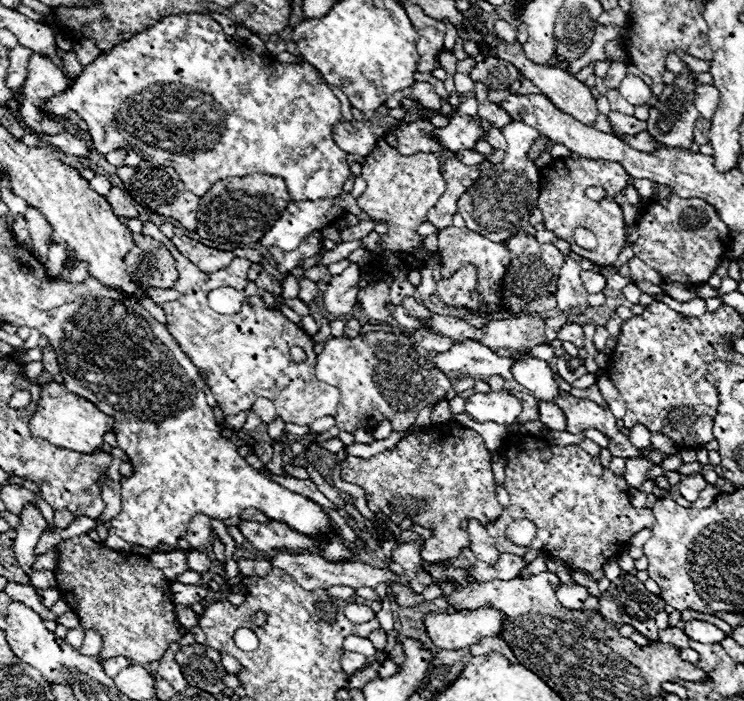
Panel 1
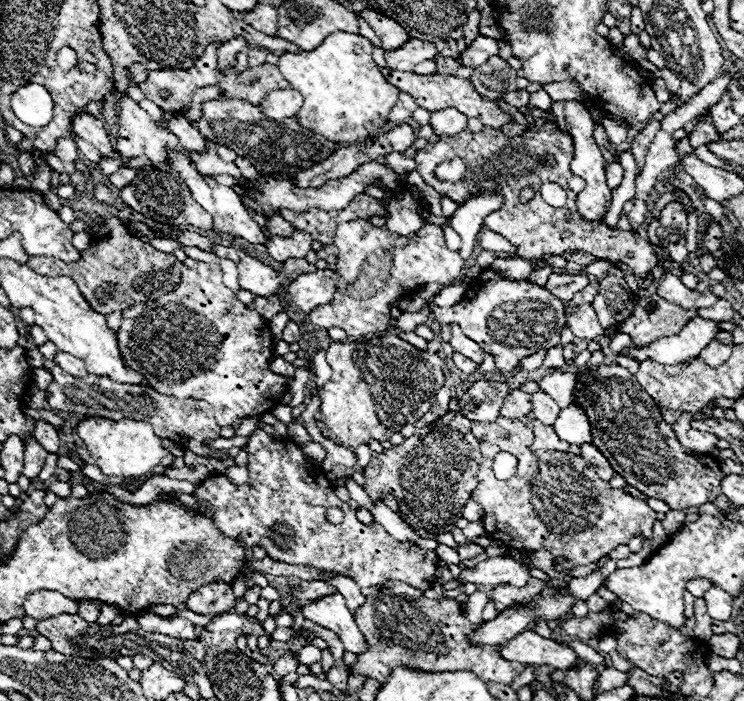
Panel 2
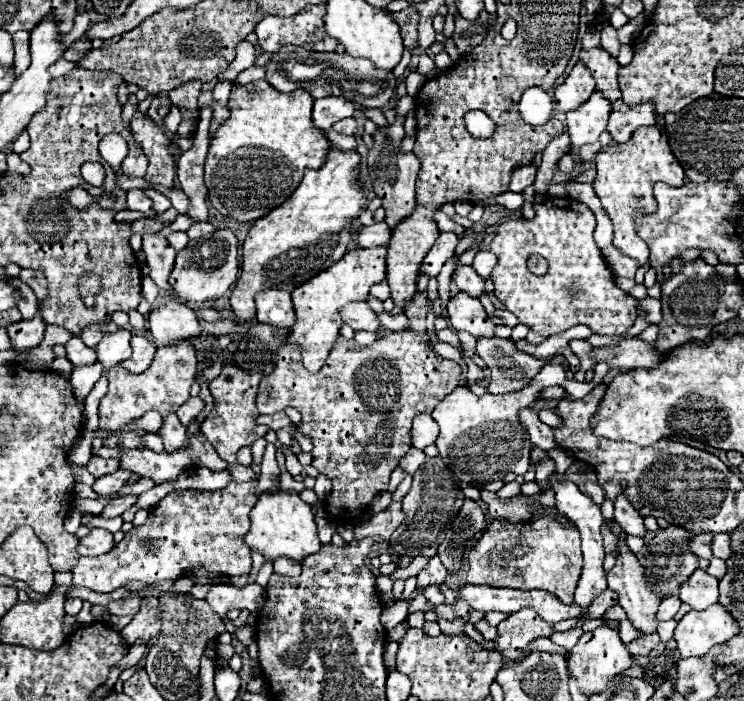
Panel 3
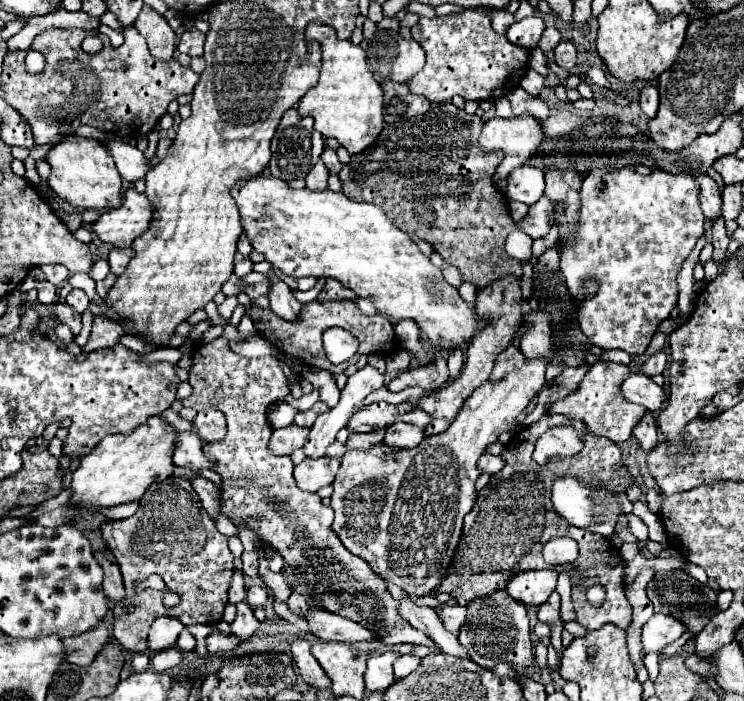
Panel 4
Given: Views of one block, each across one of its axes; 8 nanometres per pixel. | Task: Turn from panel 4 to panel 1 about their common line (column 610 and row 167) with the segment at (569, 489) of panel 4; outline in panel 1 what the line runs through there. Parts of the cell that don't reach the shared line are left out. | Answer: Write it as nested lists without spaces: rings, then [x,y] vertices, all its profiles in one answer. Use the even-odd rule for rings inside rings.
[[[522,120],[510,122],[500,132],[508,142],[506,158],[502,160],[502,164],[484,170],[476,180],[476,184],[468,188],[468,192],[464,192],[464,196],[460,196],[458,200],[458,212],[462,214],[466,226],[480,232],[482,236],[488,236],[494,242],[504,242],[520,232],[534,232],[528,218],[532,208],[538,204],[538,192],[540,192],[538,170],[526,158],[526,152],[540,138],[540,132],[524,124]]]

